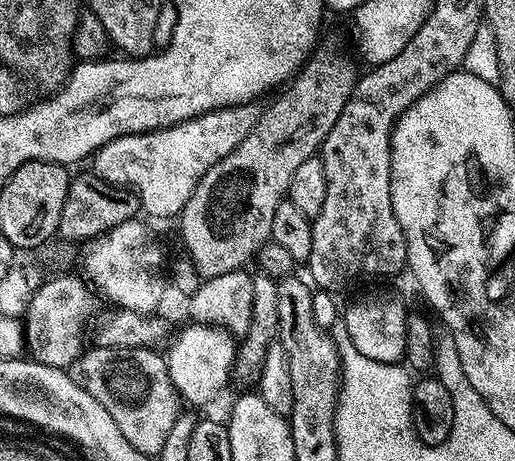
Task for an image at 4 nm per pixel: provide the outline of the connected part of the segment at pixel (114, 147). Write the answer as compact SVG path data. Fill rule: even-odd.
M251 103L232 104L229 108L214 108L211 112L203 112L201 116L195 116L189 120L183 120L180 124L174 124L169 128L158 128L153 132L134 132L125 136L115 136L113 140L106 142L91 157L91 171L108 184L114 184L117 188L131 190L141 209L144 208L152 216L179 217L180 211L186 206L190 194L198 186L198 182L226 154L230 154L254 130L258 122L260 112L251 108Z

